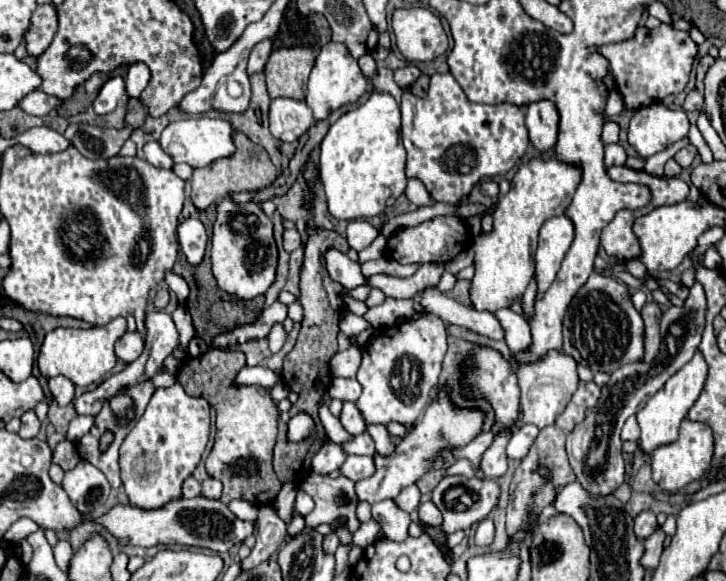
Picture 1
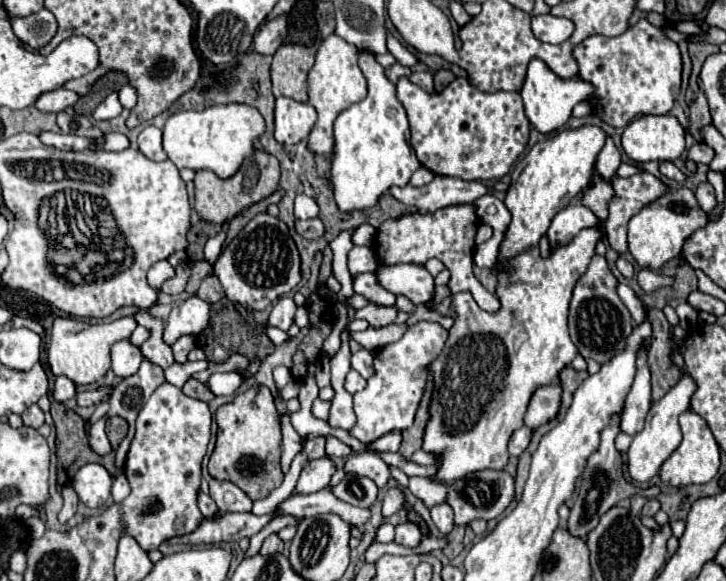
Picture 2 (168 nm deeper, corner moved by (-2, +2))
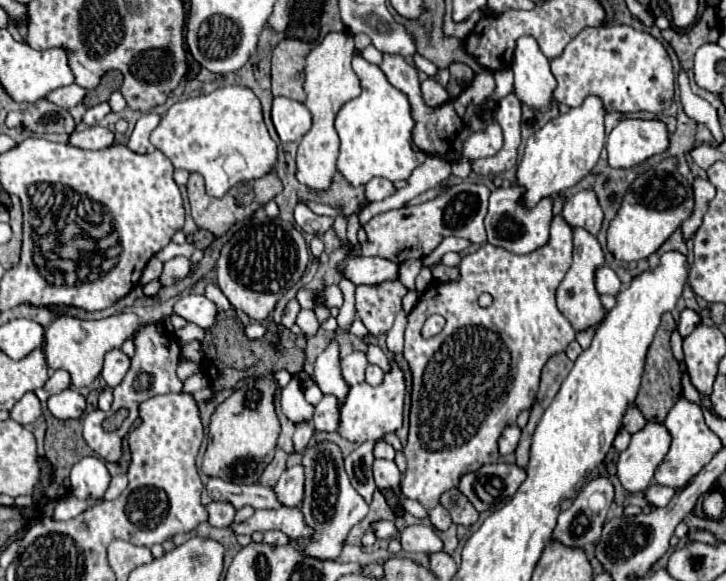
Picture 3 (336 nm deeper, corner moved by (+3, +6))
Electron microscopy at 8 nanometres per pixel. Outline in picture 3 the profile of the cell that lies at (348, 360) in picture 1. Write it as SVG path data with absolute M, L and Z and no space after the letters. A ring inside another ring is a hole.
M370 364L370 366L366 368L366 382L368 382L370 386L378 386L378 384L382 384L382 380L384 380L384 372L382 372L378 366Z

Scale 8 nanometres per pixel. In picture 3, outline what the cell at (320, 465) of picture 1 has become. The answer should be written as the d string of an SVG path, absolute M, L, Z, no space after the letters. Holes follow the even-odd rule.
M302 466L286 468L274 484L274 494L282 506L300 506L302 502Z

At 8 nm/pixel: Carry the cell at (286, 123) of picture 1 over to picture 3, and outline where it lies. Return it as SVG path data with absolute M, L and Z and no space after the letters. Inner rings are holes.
M278 96L272 104L272 122L282 142L300 142L300 138L310 130L312 118L304 104Z

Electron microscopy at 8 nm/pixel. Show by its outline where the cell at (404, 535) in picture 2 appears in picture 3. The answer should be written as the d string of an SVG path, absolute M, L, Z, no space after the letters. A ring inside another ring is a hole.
M414 524L404 528L400 532L400 542L404 552L424 552L424 554L440 552L444 546L440 536L430 526L424 524Z

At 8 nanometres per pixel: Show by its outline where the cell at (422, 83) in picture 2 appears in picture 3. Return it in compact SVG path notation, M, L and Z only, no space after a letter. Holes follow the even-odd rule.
M432 78L422 82L422 98L424 98L426 106L430 106L430 108L438 108L438 106L442 106L450 100L446 88L442 84L438 84L436 80L432 80Z

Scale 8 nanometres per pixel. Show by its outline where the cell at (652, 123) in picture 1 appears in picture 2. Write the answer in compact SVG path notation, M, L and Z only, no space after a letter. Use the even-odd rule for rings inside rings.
M673 114L639 116L623 132L623 150L633 162L675 160L685 150L685 130Z

